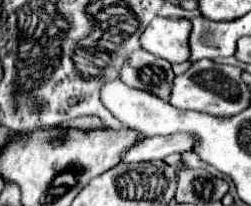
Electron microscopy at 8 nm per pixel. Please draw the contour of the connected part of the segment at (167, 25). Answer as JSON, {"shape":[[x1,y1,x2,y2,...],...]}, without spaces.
{"shape":[[157,17,143,31,141,45,149,53,163,57,171,63,183,63,191,57,189,49,191,21,189,19,163,19]]}

